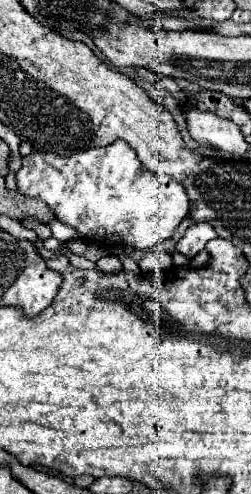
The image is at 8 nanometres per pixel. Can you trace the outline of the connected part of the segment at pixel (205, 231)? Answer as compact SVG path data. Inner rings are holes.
M207 222L191 224L185 232L185 236L177 242L177 252L181 252L187 258L195 258L197 252L201 252L205 248L205 244L213 238L217 238L217 232L213 230L211 224L207 224Z

